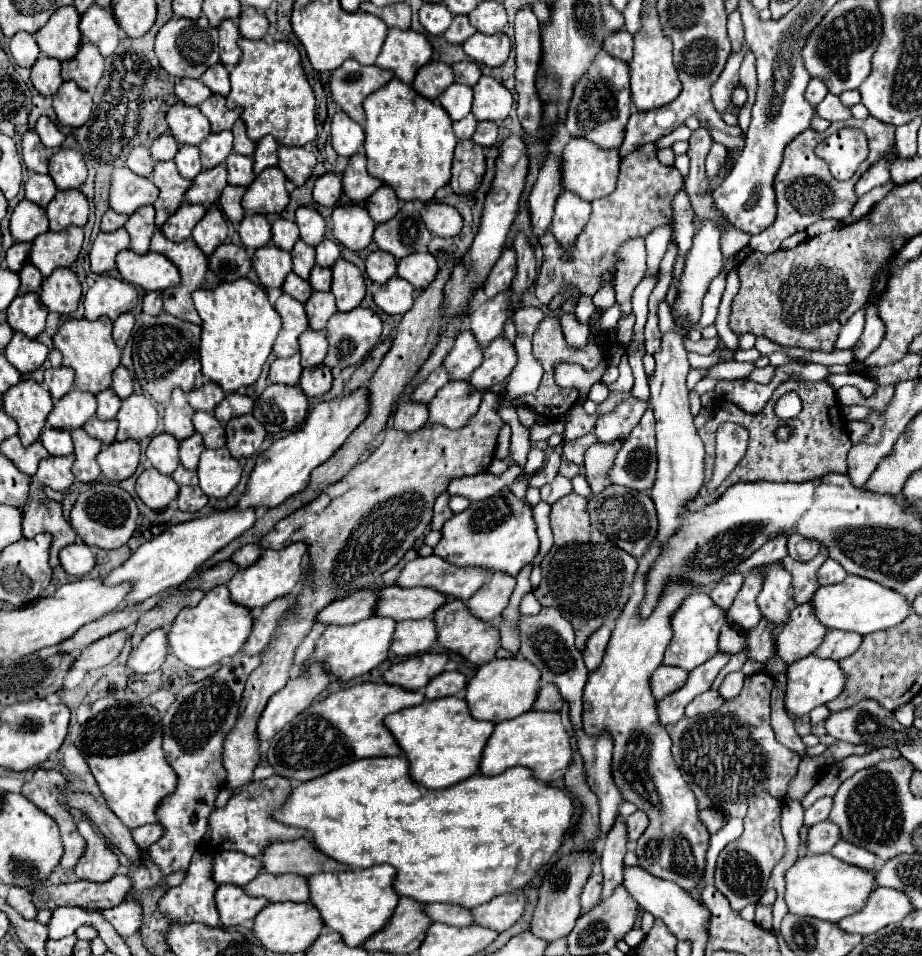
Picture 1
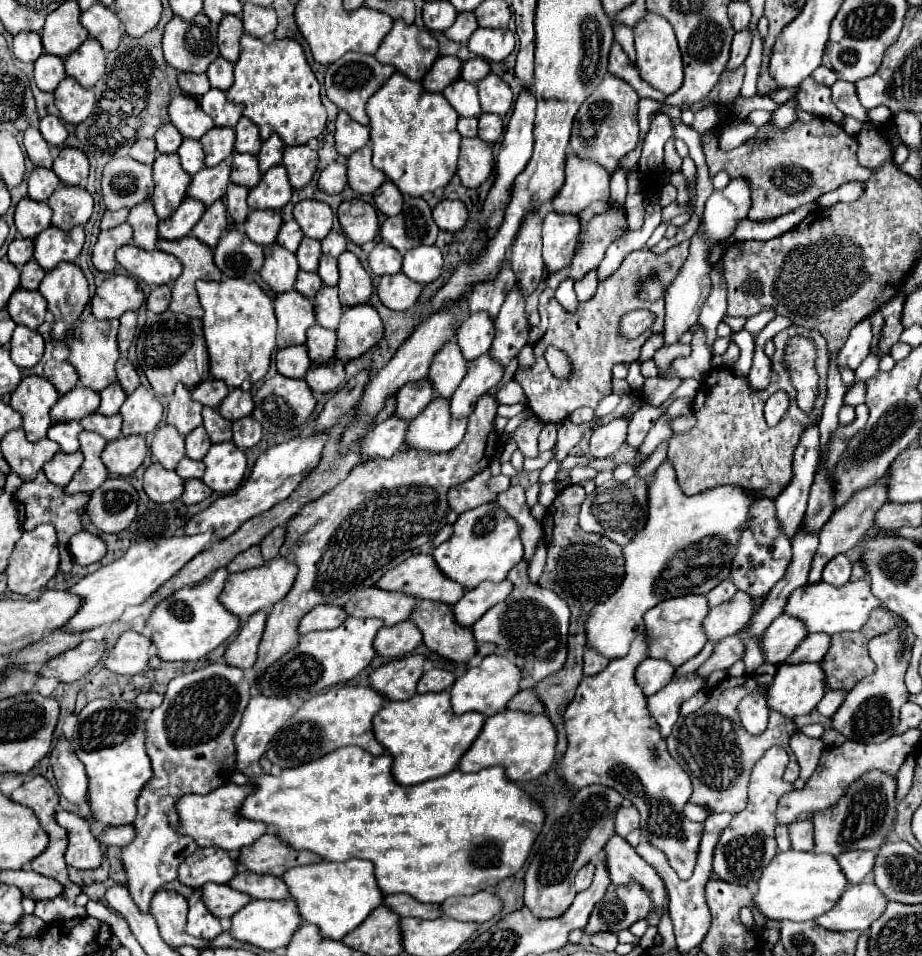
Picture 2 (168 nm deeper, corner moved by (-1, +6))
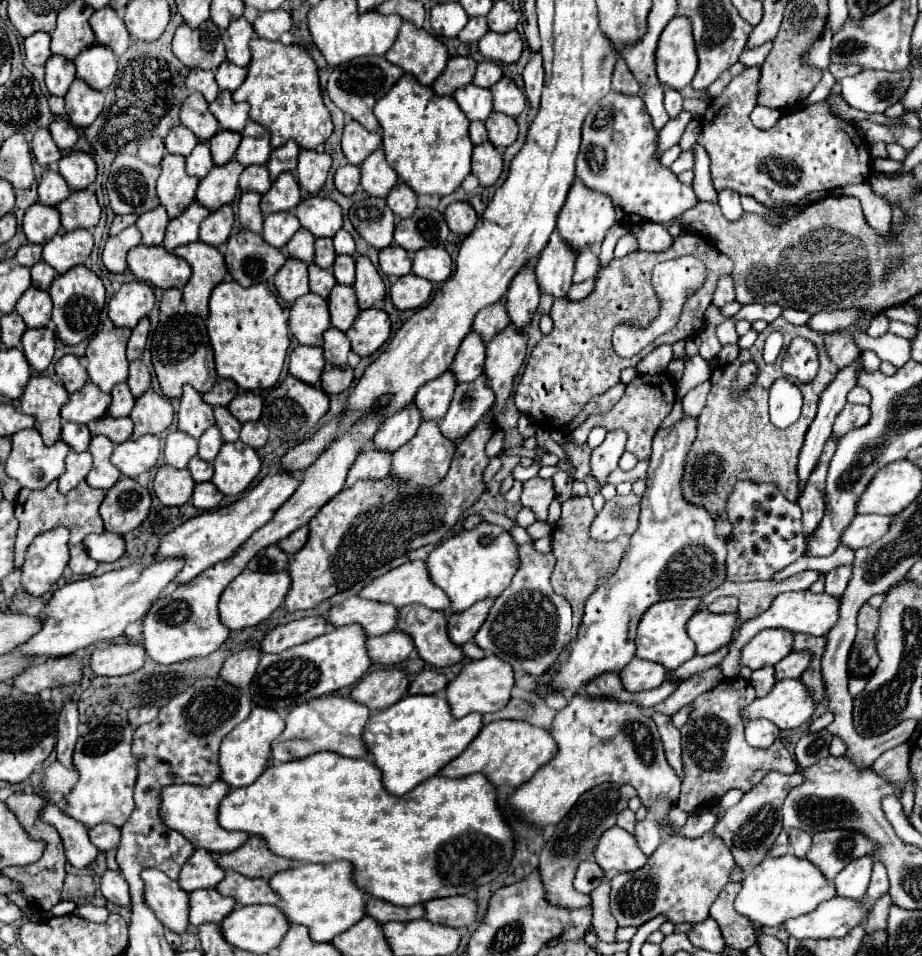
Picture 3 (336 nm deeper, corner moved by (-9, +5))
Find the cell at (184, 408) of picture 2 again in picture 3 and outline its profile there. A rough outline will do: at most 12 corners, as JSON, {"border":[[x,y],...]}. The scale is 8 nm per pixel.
{"border":[[186,385],[178,429],[200,439],[212,425],[212,407]]}

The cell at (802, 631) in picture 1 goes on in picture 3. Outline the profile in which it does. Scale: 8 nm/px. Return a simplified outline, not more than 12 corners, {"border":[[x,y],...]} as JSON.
{"border":[[764,629],[742,647],[740,667],[776,665],[792,633]]}

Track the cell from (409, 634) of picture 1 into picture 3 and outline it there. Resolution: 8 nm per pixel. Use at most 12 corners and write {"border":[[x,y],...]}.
{"border":[[406,633],[370,637],[372,663],[390,667],[406,661],[414,645]]}

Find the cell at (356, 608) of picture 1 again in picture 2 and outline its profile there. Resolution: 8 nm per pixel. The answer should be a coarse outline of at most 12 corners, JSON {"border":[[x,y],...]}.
{"border":[[322,604],[300,620],[298,630],[338,628],[346,618],[342,606]]}

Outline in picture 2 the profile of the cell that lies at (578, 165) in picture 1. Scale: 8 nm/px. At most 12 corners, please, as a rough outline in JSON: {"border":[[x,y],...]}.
{"border":[[576,154],[566,158],[566,180],[554,210],[582,212],[610,198],[610,174]]}

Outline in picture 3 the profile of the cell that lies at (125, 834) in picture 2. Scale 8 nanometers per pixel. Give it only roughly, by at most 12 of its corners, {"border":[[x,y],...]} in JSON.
{"border":[[114,825],[88,829],[90,841],[108,851],[118,847],[120,829]]}

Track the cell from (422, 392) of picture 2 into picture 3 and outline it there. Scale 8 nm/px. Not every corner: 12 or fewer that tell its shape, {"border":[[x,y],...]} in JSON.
{"border":[[408,405],[380,425],[374,449],[394,453],[414,437],[418,409]]}

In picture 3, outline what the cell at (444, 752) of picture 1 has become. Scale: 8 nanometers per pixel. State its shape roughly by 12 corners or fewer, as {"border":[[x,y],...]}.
{"border":[[406,695],[370,713],[364,745],[388,793],[456,759],[482,715]]}

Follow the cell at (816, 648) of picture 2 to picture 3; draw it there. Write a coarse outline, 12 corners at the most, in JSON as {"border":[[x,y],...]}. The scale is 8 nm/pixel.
{"border":[[808,651],[790,653],[774,665],[776,681],[798,679]]}

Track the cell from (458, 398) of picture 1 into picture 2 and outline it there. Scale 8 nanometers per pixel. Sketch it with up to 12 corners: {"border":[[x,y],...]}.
{"border":[[434,398],[414,422],[406,444],[448,452],[468,418],[450,418],[450,398]]}

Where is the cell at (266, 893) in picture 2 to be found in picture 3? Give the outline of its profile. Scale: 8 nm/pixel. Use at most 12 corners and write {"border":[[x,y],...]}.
{"border":[[226,873],[216,885],[238,905],[278,903],[266,879]]}

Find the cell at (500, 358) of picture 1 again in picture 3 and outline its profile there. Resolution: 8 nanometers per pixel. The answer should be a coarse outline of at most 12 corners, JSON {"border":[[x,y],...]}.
{"border":[[480,375],[456,387],[440,431],[460,441],[494,403]]}

